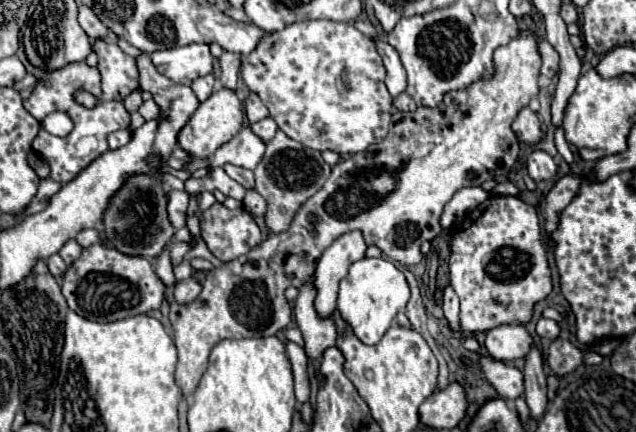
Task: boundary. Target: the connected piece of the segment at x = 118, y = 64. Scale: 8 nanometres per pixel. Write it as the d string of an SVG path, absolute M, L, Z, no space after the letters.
M98 40L94 44L94 52L98 54L98 70L102 74L102 100L124 100L130 92L138 90L138 68L136 60L120 50L116 42Z

